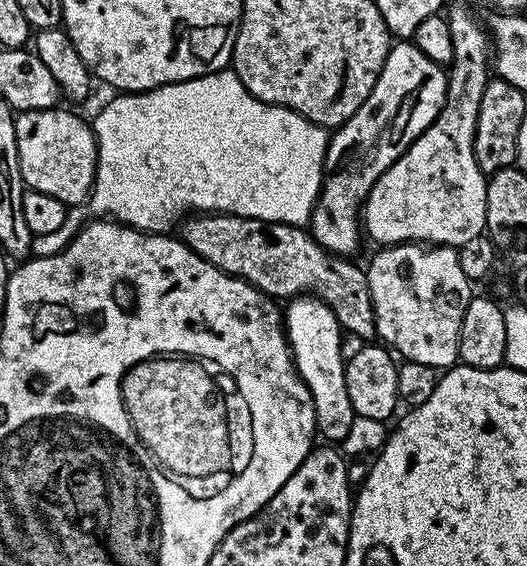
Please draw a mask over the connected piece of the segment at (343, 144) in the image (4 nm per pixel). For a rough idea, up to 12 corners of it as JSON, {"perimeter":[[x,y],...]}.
{"perimeter":[[390,48],[332,130],[313,238],[353,255],[371,187],[435,123],[446,70]]}

